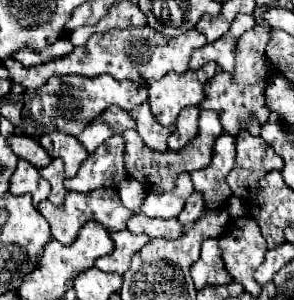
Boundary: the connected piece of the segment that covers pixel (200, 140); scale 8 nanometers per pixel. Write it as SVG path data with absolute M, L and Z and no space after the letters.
M200 109L200 119L198 119L198 135L186 145L182 147L180 151L164 151L164 153L158 153L158 151L152 151L148 149L140 135L136 135L136 129L128 129L124 131L124 161L126 161L126 171L130 177L138 179L146 191L156 191L156 193L164 193L164 191L172 191L174 183L176 183L176 177L182 173L182 171L196 171L196 169L204 169L208 167L210 159L212 159L212 143L216 139L216 135L220 135L222 131L222 125L220 125L220 119L214 111L210 109Z

